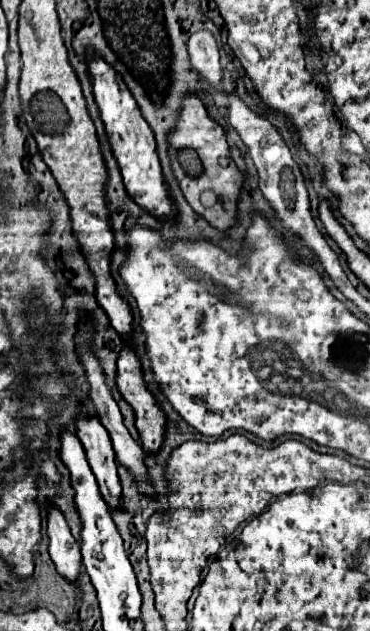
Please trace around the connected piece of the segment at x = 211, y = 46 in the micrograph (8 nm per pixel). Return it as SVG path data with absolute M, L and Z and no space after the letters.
M198 31L194 37L190 37L188 51L190 51L192 67L204 79L208 79L212 85L222 83L222 67L220 67L218 45L208 31Z

